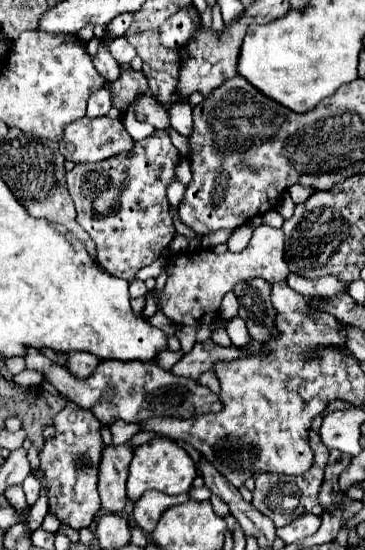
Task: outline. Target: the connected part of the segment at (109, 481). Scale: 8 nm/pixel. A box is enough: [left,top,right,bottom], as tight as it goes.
[99,444,133,514]

